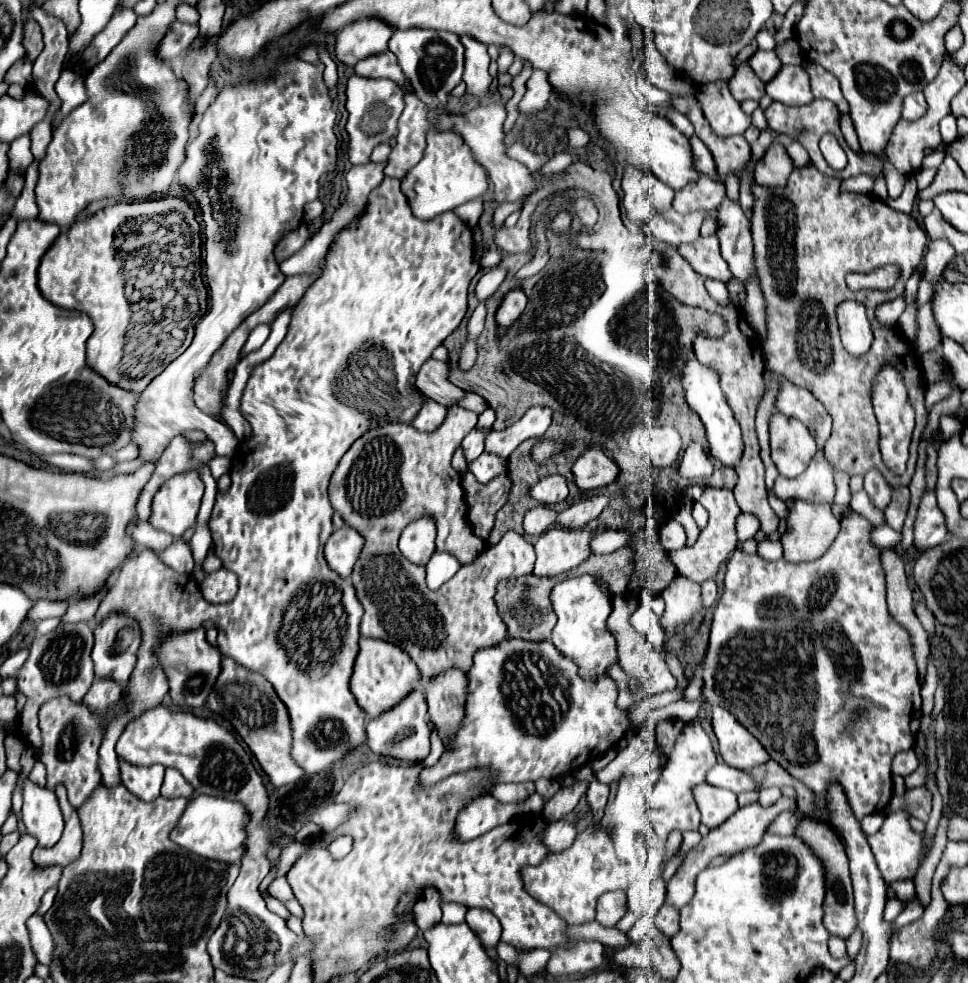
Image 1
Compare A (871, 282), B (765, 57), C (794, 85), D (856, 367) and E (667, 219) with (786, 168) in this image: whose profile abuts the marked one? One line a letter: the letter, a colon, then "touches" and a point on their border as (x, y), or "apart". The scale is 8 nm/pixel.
A: apart
B: apart
C: apart
D: touches (775, 187)
E: apart

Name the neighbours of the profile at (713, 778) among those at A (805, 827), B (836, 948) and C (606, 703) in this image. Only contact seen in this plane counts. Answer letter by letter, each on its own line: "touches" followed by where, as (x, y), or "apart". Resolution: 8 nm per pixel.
A: apart
B: apart
C: apart

